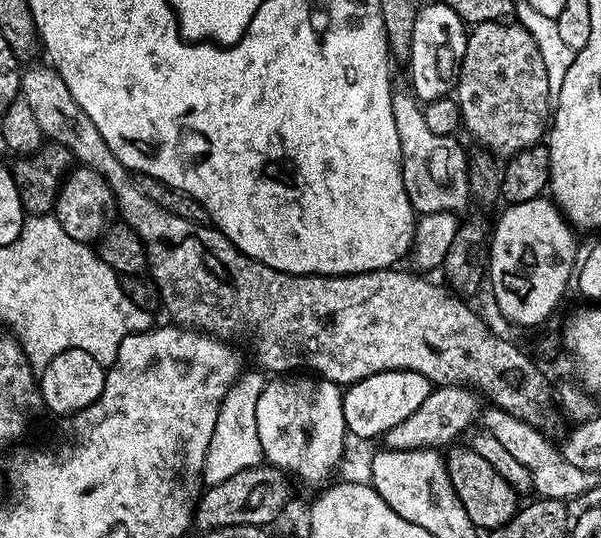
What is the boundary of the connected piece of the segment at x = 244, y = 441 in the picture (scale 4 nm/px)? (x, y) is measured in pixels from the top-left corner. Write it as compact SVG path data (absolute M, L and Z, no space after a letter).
M241 373L236 379L236 384L226 392L220 405L218 420L214 424L214 433L210 438L206 460L201 474L203 483L208 486L222 483L237 472L245 471L248 467L255 467L263 463L261 441L258 439L258 396L262 396L266 378L263 373Z

